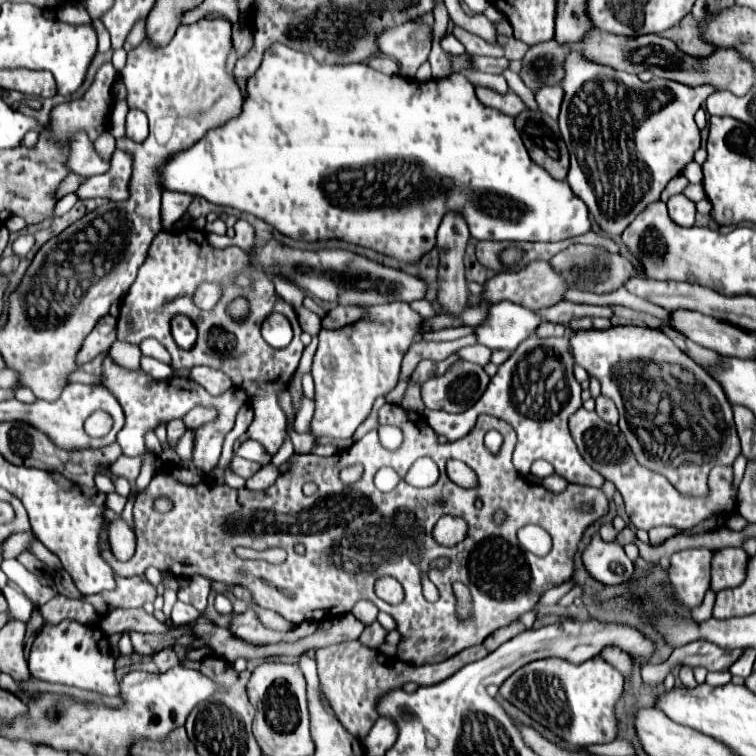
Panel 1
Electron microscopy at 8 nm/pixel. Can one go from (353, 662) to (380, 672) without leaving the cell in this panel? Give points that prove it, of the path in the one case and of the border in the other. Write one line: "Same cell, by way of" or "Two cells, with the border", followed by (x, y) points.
Same cell, by way of (361, 655)

